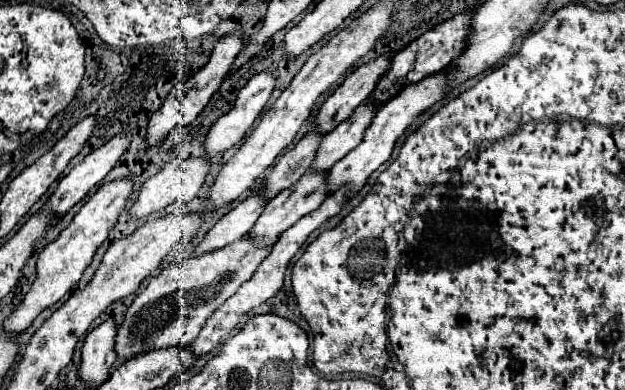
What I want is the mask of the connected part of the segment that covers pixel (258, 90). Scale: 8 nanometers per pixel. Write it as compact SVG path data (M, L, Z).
M257 73L249 79L249 83L239 91L233 109L209 127L203 143L207 157L223 153L245 137L247 129L255 123L255 119L263 111L263 105L271 97L273 87L275 77L269 73Z

